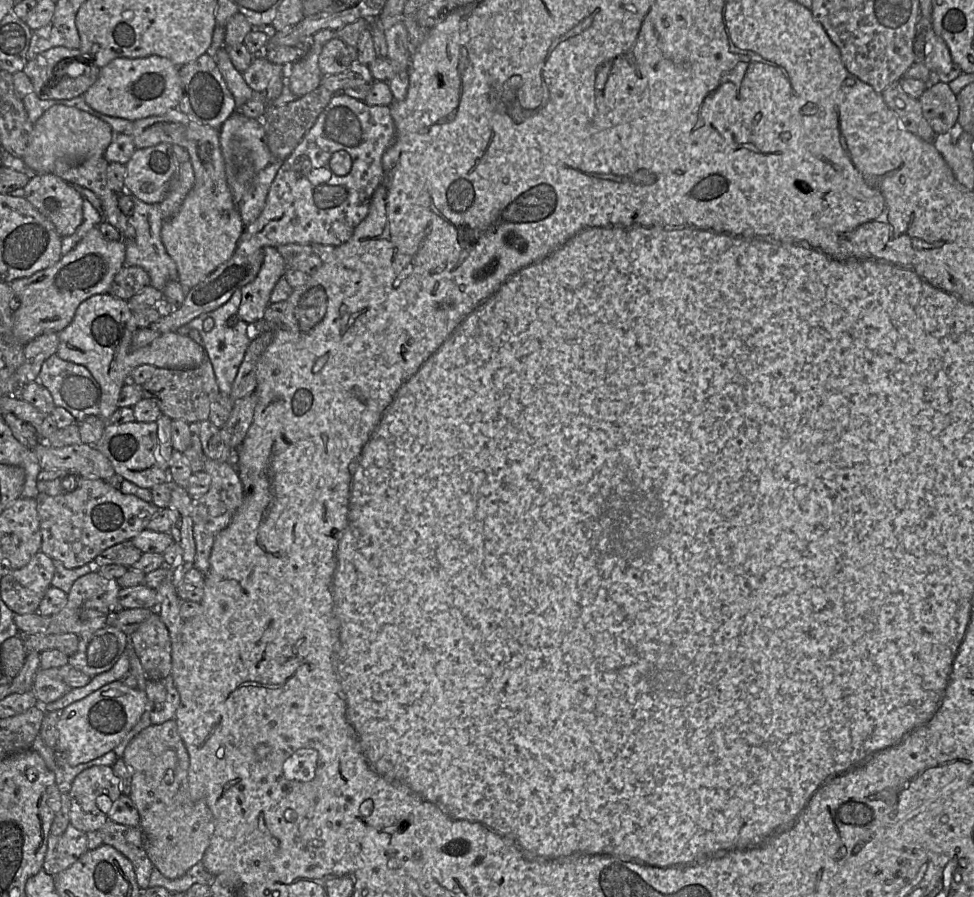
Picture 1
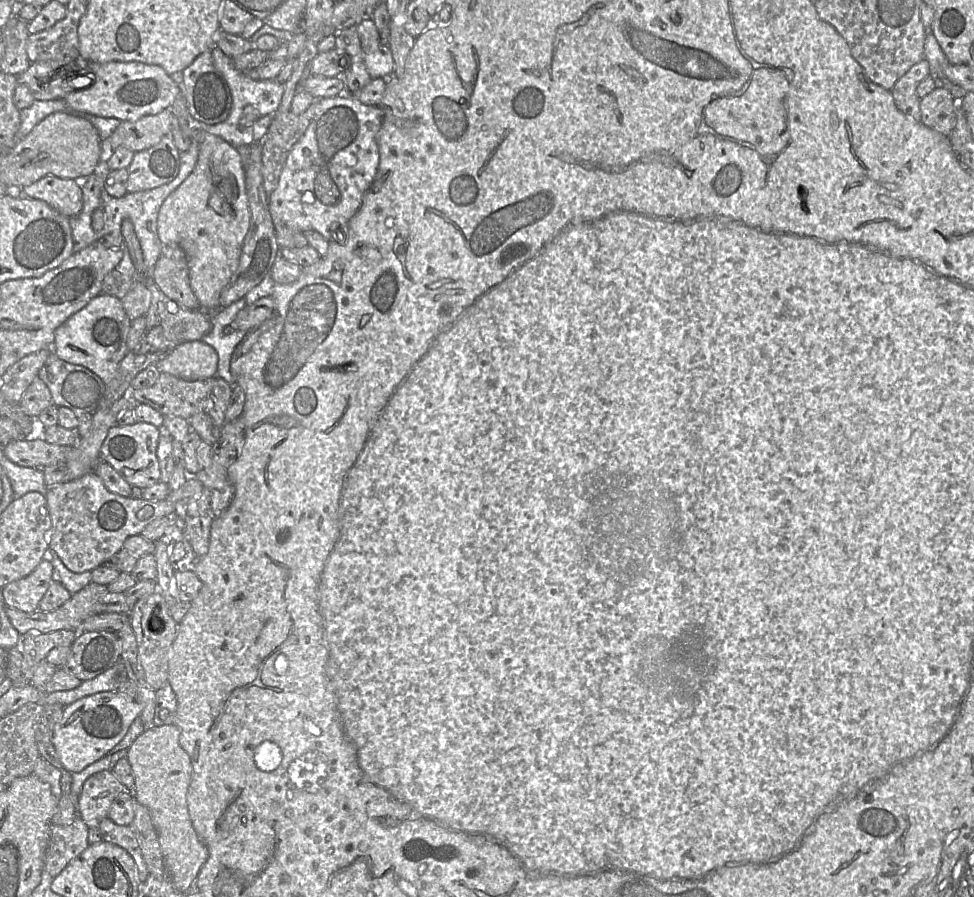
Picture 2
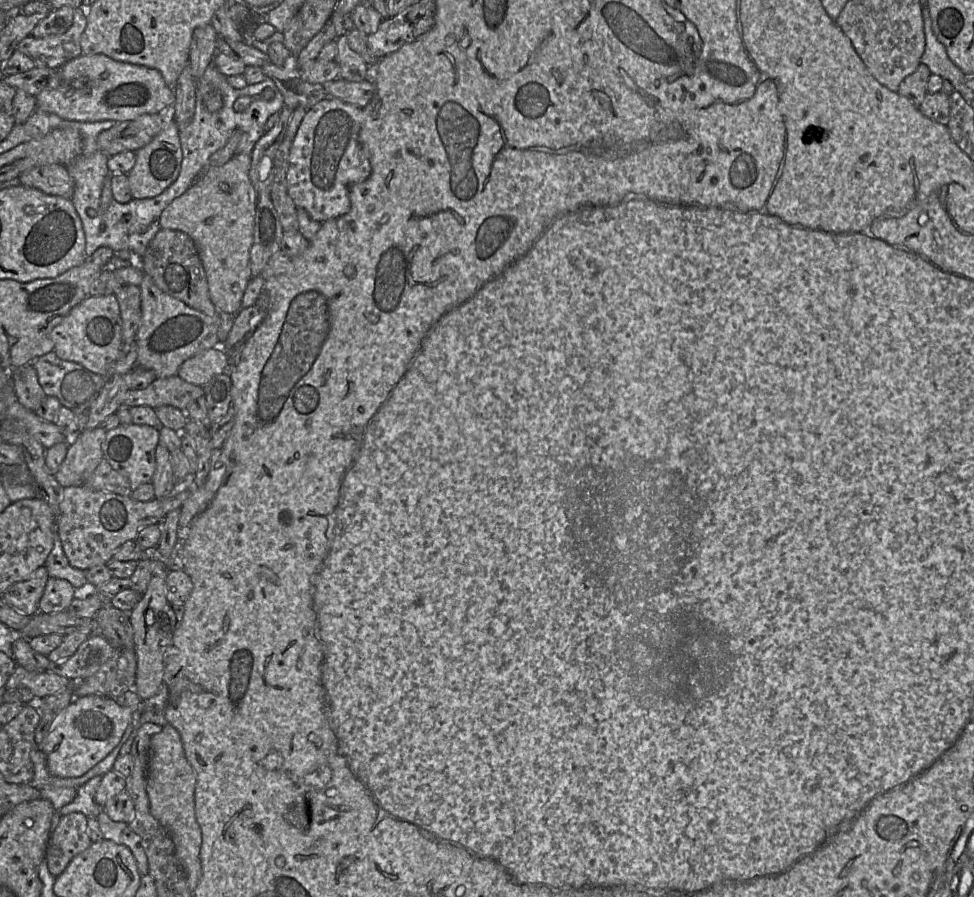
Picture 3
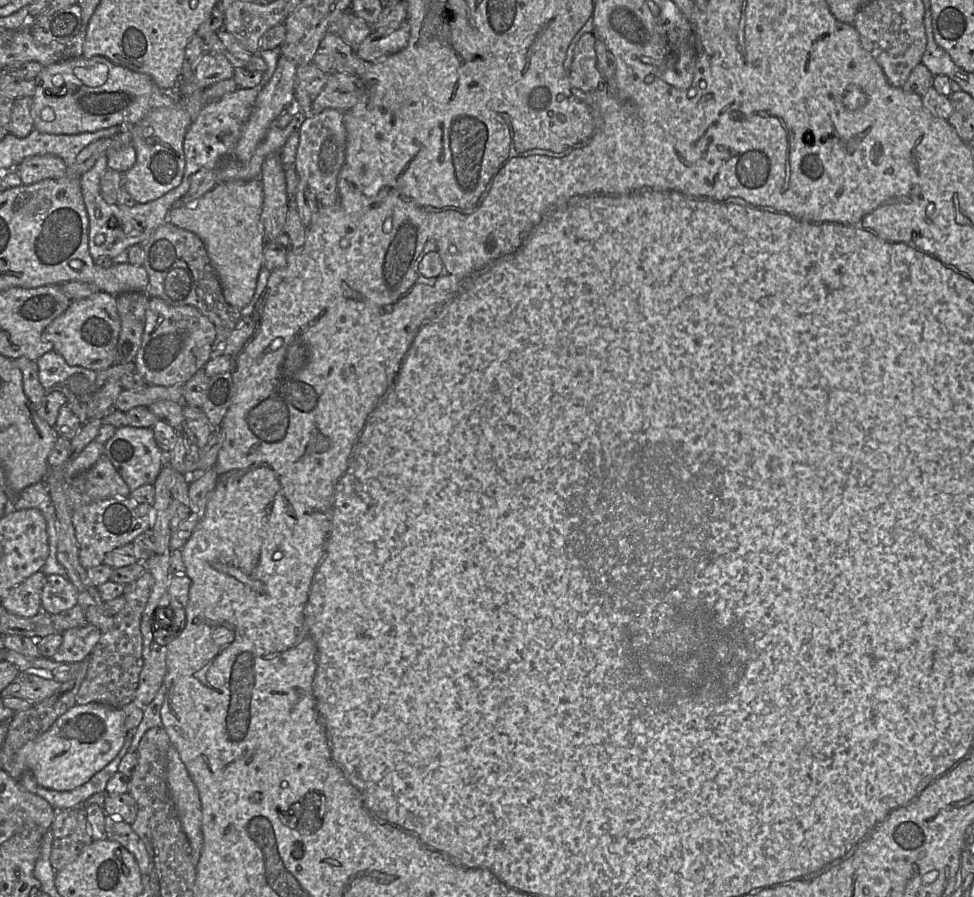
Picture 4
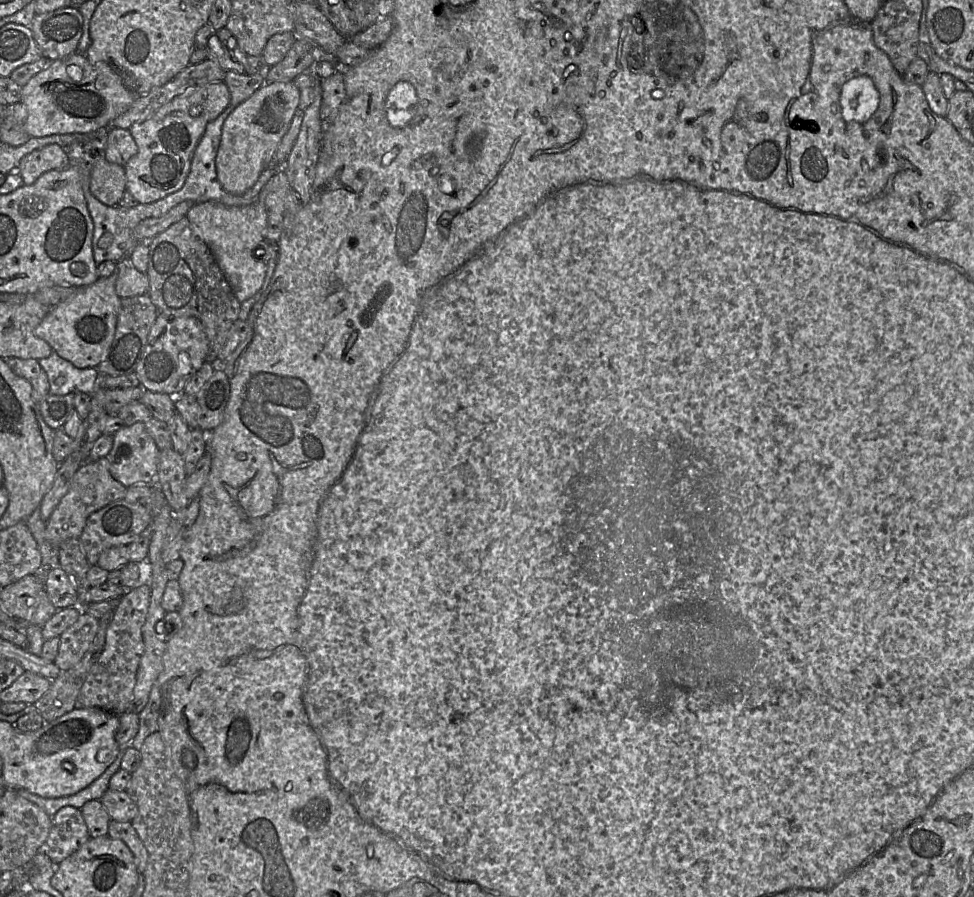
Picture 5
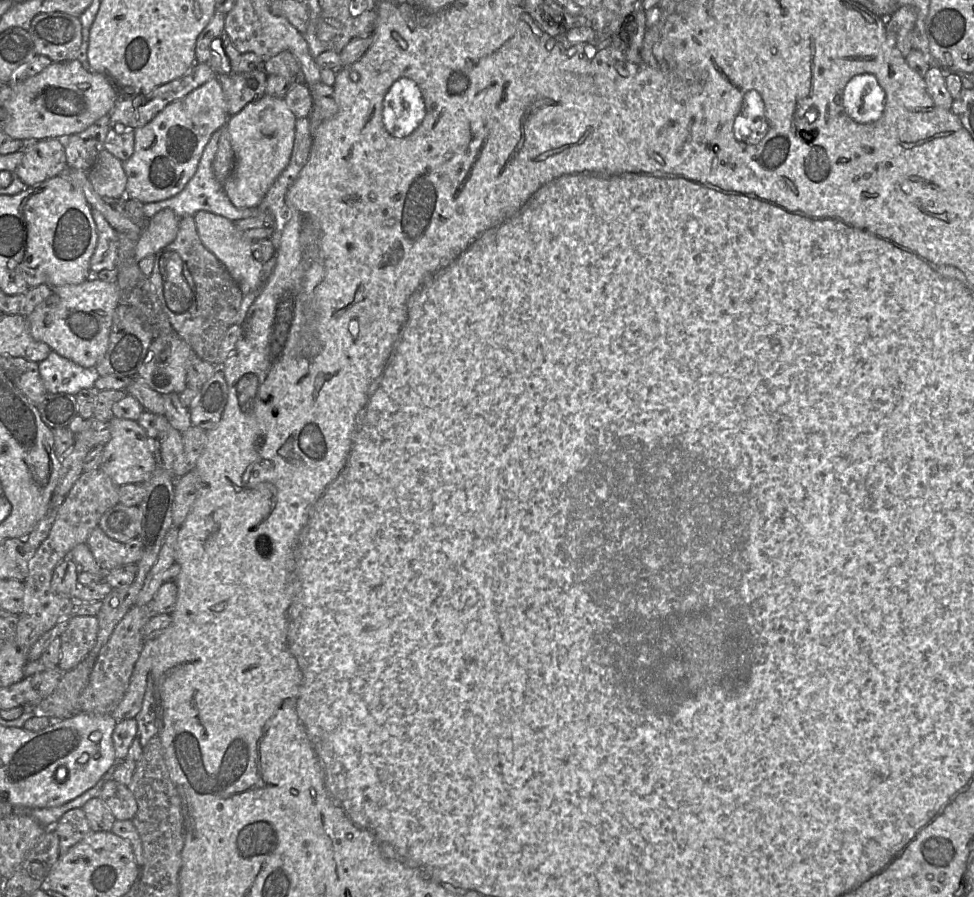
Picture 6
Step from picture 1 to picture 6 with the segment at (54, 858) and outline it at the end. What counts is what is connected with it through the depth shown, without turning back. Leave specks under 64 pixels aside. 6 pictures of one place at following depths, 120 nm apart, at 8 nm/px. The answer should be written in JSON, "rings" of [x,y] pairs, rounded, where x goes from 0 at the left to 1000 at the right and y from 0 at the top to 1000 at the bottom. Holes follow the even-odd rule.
{"rings":[[[84,901],[66,906],[53,924],[61,933],[62,953],[83,938],[93,925]]]}

